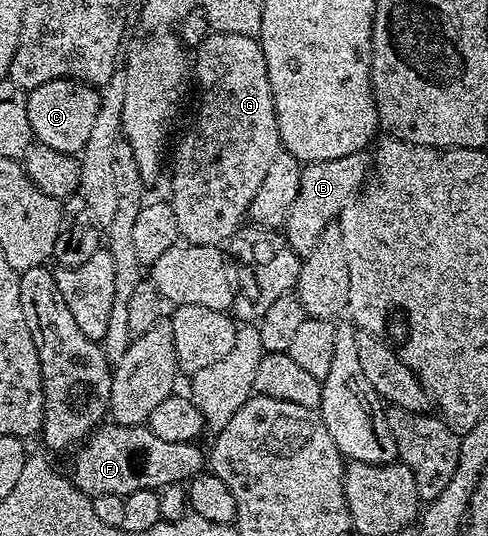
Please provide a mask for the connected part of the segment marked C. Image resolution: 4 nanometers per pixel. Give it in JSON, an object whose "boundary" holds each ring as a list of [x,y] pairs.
{"boundary":[[[68,77],[43,83],[27,96],[31,132],[42,146],[49,149],[57,149],[66,155],[82,152],[93,133],[100,102],[100,92],[78,79]]]}

